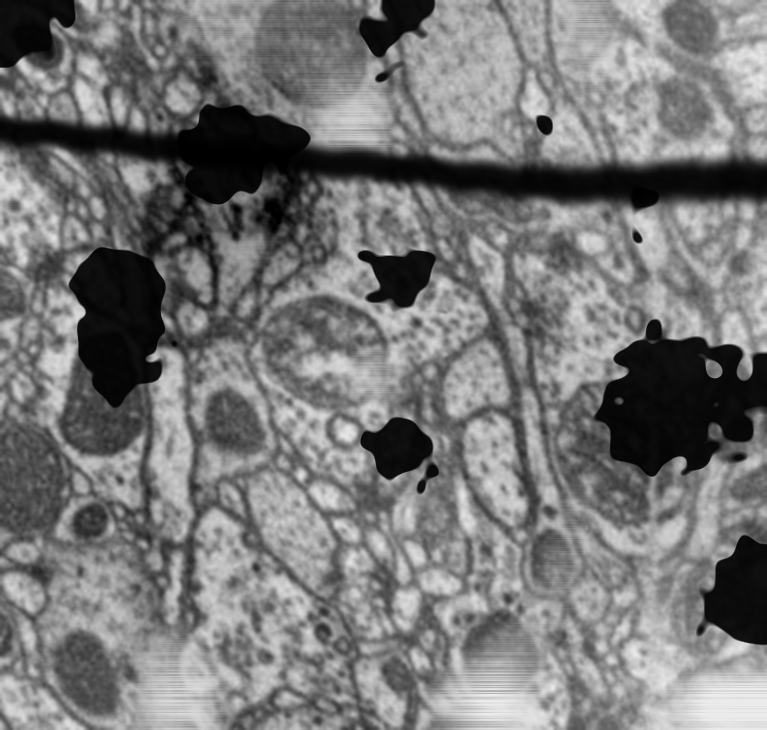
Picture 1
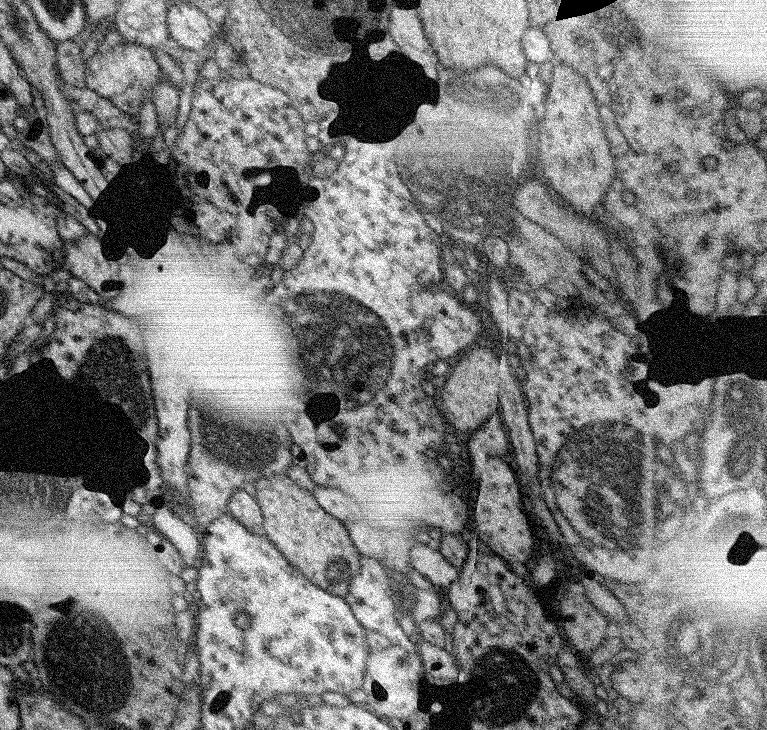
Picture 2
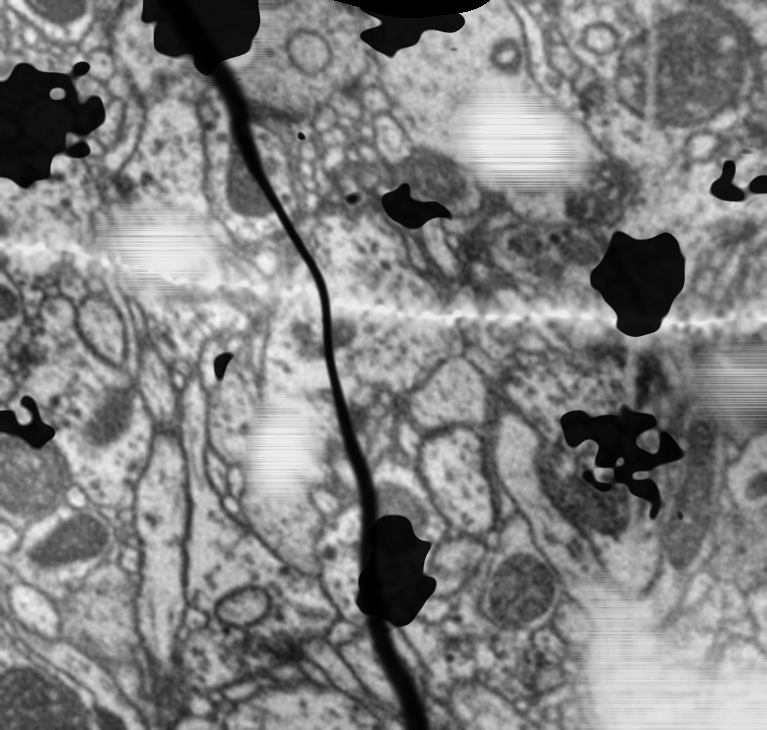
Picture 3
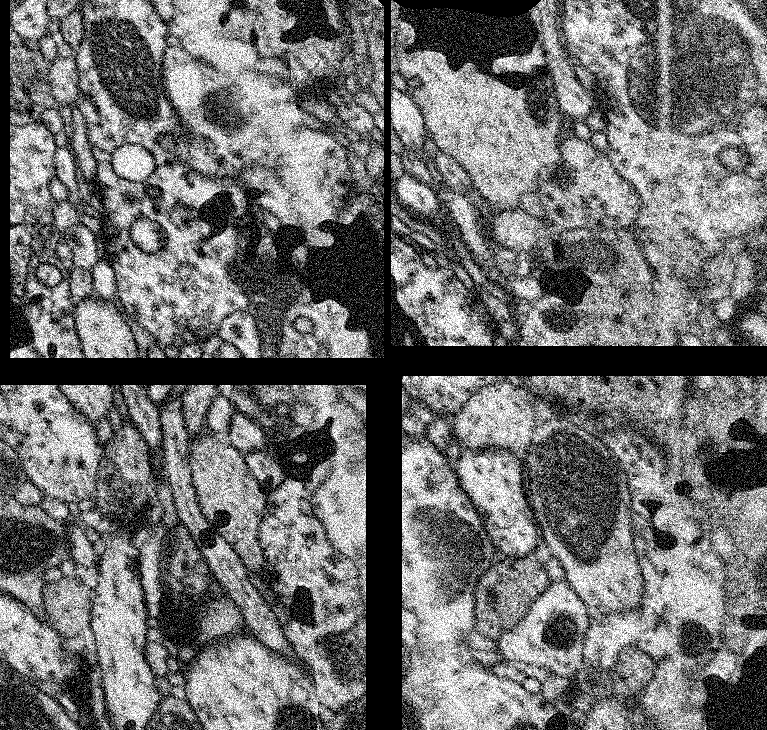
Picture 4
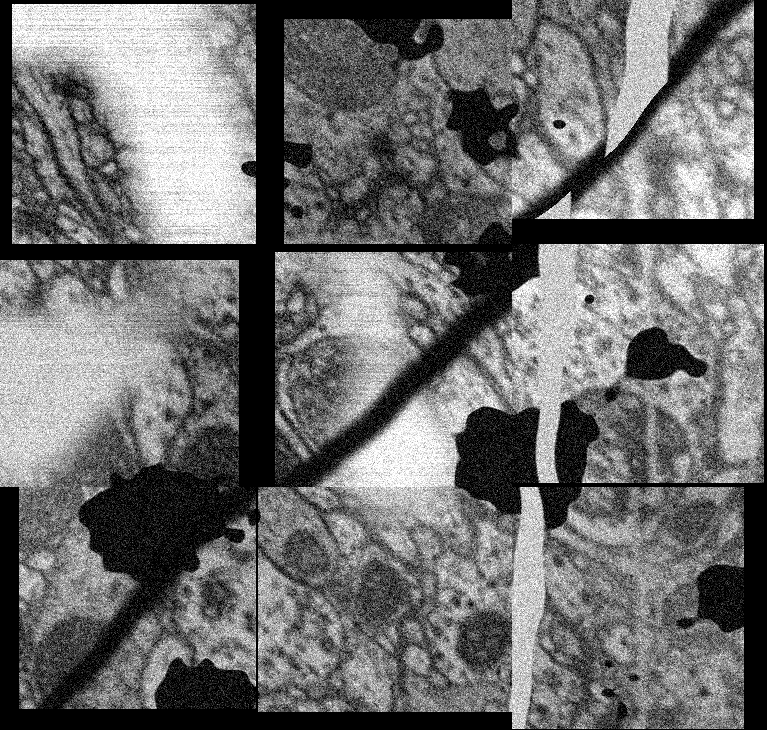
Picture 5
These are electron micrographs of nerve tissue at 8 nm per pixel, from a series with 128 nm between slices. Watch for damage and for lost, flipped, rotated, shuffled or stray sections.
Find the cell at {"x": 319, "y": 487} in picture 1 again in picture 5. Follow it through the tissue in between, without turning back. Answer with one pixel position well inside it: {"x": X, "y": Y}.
{"x": 322, "y": 499}

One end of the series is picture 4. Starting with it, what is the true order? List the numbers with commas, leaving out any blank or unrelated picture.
4, 3, 1, 2, 5

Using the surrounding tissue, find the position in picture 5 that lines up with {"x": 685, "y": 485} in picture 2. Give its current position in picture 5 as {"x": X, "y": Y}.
{"x": 692, "y": 454}

